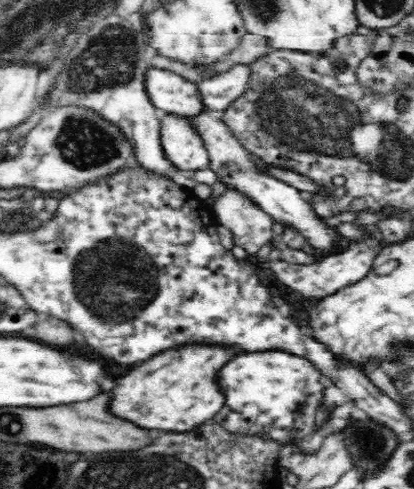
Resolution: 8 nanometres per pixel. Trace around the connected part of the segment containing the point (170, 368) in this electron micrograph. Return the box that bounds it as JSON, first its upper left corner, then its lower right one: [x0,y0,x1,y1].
[111,344,235,431]

